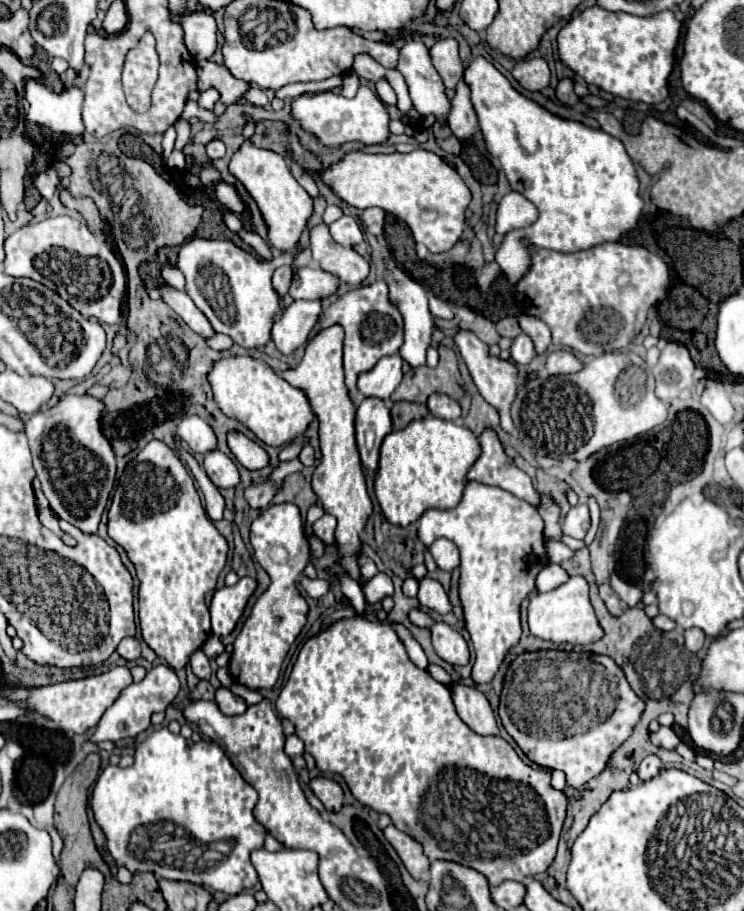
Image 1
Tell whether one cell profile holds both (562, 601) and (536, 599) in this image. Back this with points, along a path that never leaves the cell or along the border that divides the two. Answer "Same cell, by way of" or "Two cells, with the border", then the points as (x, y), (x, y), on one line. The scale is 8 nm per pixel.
Same cell, by way of (549, 608)

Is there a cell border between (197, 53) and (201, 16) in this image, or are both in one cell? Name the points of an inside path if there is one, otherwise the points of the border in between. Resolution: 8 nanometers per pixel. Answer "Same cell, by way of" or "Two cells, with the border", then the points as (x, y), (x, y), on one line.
Same cell, by way of (202, 35)

